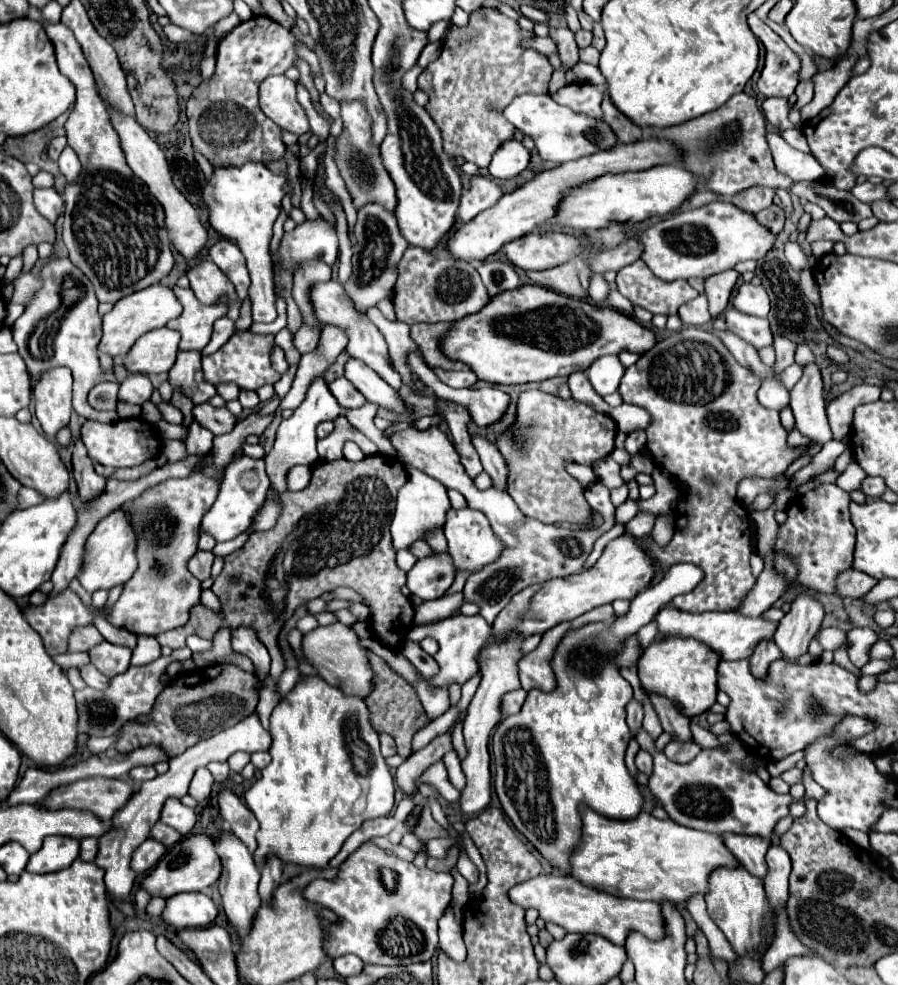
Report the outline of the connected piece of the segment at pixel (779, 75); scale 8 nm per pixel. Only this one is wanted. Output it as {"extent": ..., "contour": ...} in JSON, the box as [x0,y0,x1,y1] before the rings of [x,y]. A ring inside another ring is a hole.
{"extent":[748,13,800,97],"contour":[[[756,13],[748,15],[748,25],[766,47],[766,63],[758,79],[760,93],[766,97],[790,97],[798,85],[800,57]]]}

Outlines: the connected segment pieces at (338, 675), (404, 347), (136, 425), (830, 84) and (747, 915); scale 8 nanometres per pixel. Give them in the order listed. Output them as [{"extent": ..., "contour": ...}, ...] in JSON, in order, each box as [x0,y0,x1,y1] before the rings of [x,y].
[{"extent":[302,623,372,699],"contour":[[[332,623],[328,627],[312,629],[302,637],[302,655],[322,679],[326,679],[334,687],[340,687],[346,695],[358,695],[362,699],[368,695],[372,669],[368,667],[364,649],[358,645],[358,635],[350,627],[342,623]]]},{"extent":[366,307,419,385],"contour":[[[377,307],[366,309],[366,317],[382,331],[388,349],[390,349],[390,357],[394,361],[394,367],[402,373],[402,379],[406,385],[412,385],[410,379],[410,369],[406,365],[406,355],[408,353],[416,353],[419,347],[412,339],[410,339],[410,326],[400,323],[400,321],[388,321]]]},{"extent":[82,419,158,467],"contour":[[[120,419],[114,423],[86,421],[82,425],[82,441],[88,449],[90,459],[102,463],[104,467],[134,467],[144,463],[146,459],[154,459],[158,451],[156,429],[144,419]]]},{"extent":[802,57,856,121],"contour":[[[848,57],[848,59],[842,59],[834,69],[814,75],[814,99],[802,107],[802,121],[816,117],[824,107],[828,107],[834,101],[838,91],[850,79],[854,63],[856,59]]]},{"extent":[706,865,770,955],"contour":[[[742,865],[730,869],[730,867],[718,867],[708,877],[708,893],[706,893],[706,905],[710,919],[720,927],[720,931],[726,935],[730,945],[738,955],[748,953],[754,947],[760,947],[760,927],[764,923],[764,917],[770,915],[766,893],[762,879],[750,875]]]}]

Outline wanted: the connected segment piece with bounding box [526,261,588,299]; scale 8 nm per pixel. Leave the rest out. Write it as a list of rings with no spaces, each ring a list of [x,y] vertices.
[[[568,261],[560,267],[552,267],[552,269],[546,269],[546,271],[528,271],[526,275],[530,277],[532,283],[554,289],[562,295],[576,297],[576,299],[586,299],[588,297],[588,291],[582,289],[582,285],[578,281],[576,261]]]

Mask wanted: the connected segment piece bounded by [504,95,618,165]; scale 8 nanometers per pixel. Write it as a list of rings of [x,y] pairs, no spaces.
[[[520,95],[506,107],[506,119],[524,135],[530,135],[538,147],[538,153],[544,161],[566,163],[594,155],[616,147],[618,137],[610,131],[610,125],[604,119],[594,119],[584,113],[576,113],[564,105],[558,105],[550,95]]]

